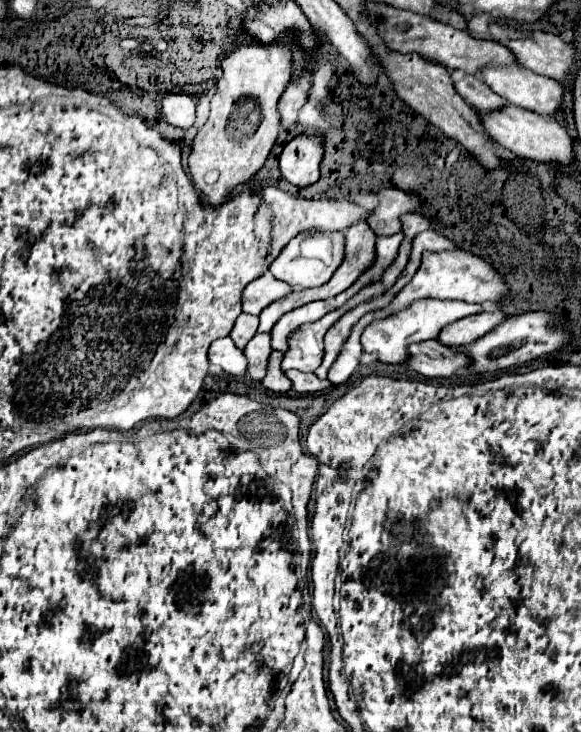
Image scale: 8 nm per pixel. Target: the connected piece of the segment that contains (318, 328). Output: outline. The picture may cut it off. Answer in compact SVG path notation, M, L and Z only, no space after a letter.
M351 297L347 305L341 305L341 309L335 309L333 313L327 313L321 317L321 321L313 321L309 325L301 325L297 331L293 331L287 337L289 349L283 355L281 369L297 369L297 371L315 371L321 365L323 359L323 335L327 329L351 307L359 305L359 297Z

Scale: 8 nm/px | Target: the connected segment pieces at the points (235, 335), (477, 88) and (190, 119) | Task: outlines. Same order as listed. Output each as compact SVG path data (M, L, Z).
M241 313L229 333L229 337L233 339L233 343L239 347L239 349L245 349L247 341L255 335L257 331L257 317L255 315L247 315L247 313Z
M465 75L463 79L455 81L453 85L455 85L457 93L459 93L469 105L477 107L481 113L507 105L505 99L497 97L497 93L493 93L493 91L491 91L483 81L479 81L475 75Z
M167 93L161 101L161 117L165 123L181 129L189 129L195 123L193 95Z

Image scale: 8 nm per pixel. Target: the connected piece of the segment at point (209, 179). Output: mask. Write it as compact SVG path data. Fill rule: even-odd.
M255 39L243 41L231 53L223 55L223 75L217 79L211 115L193 139L193 151L189 155L189 173L205 203L213 207L221 205L239 183L249 181L265 165L279 133L277 103L291 81L291 65L291 47L281 39L269 45ZM249 113L257 113L255 127L247 125Z

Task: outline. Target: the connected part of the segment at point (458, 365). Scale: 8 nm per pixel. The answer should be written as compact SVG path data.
M421 341L409 345L409 361L405 367L425 375L425 377L451 377L457 371L465 371L469 357L463 353L453 353L451 347L445 347L437 341Z

